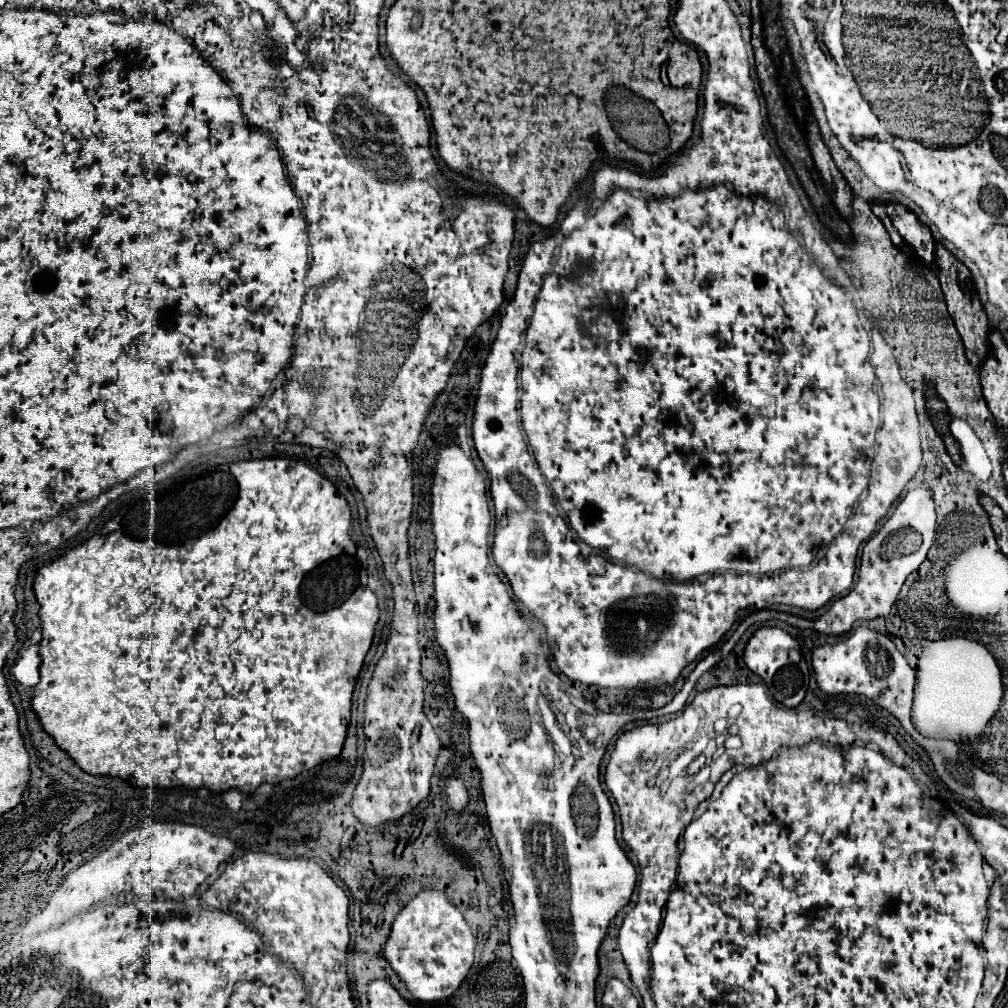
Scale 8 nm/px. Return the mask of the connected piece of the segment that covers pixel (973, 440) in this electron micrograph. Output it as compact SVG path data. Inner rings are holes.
M955 418L951 422L951 434L961 444L965 472L969 472L971 476L975 476L979 480L987 480L991 474L991 460L983 448L983 442L973 432L973 428L965 420Z

